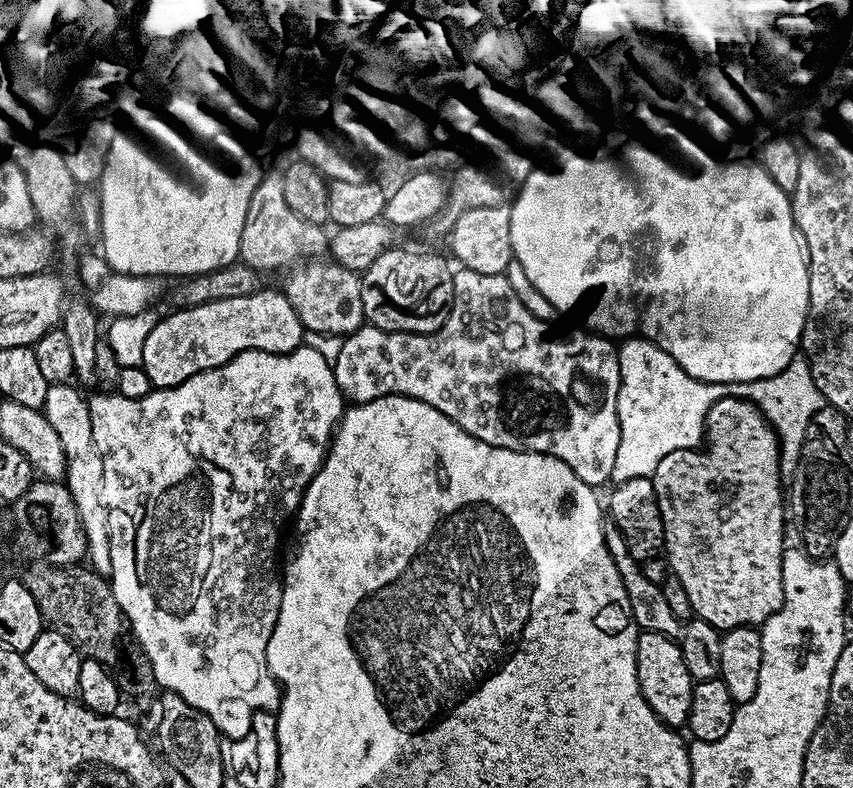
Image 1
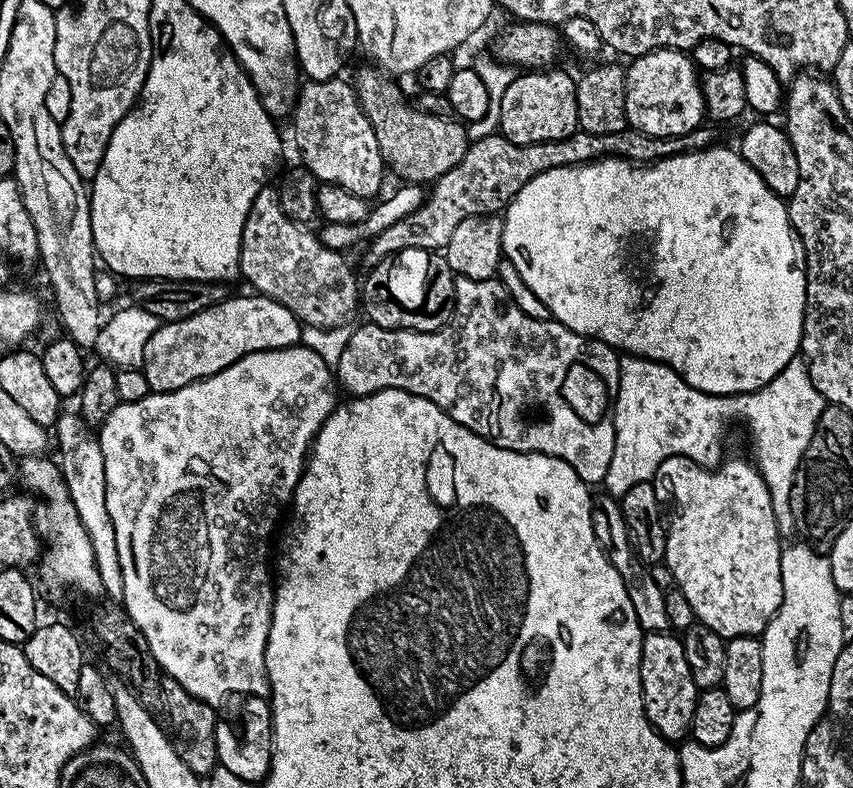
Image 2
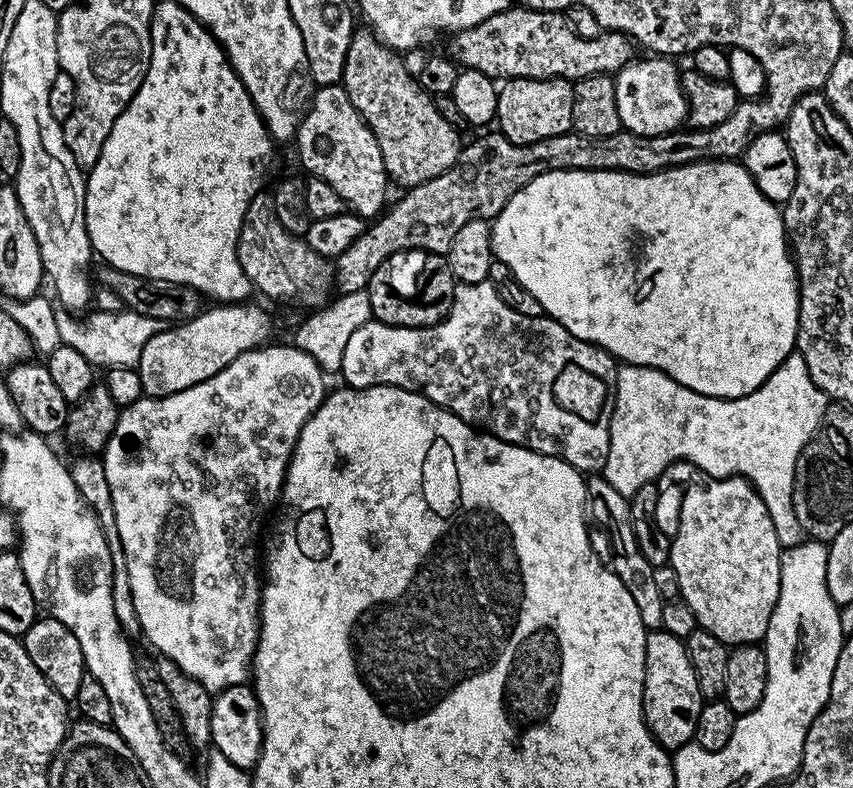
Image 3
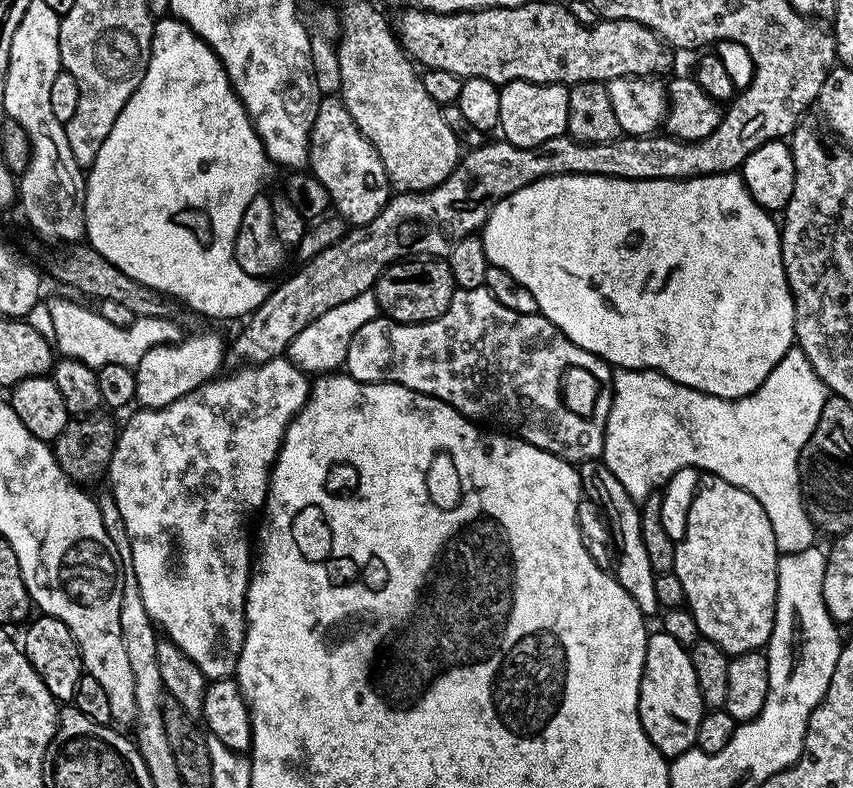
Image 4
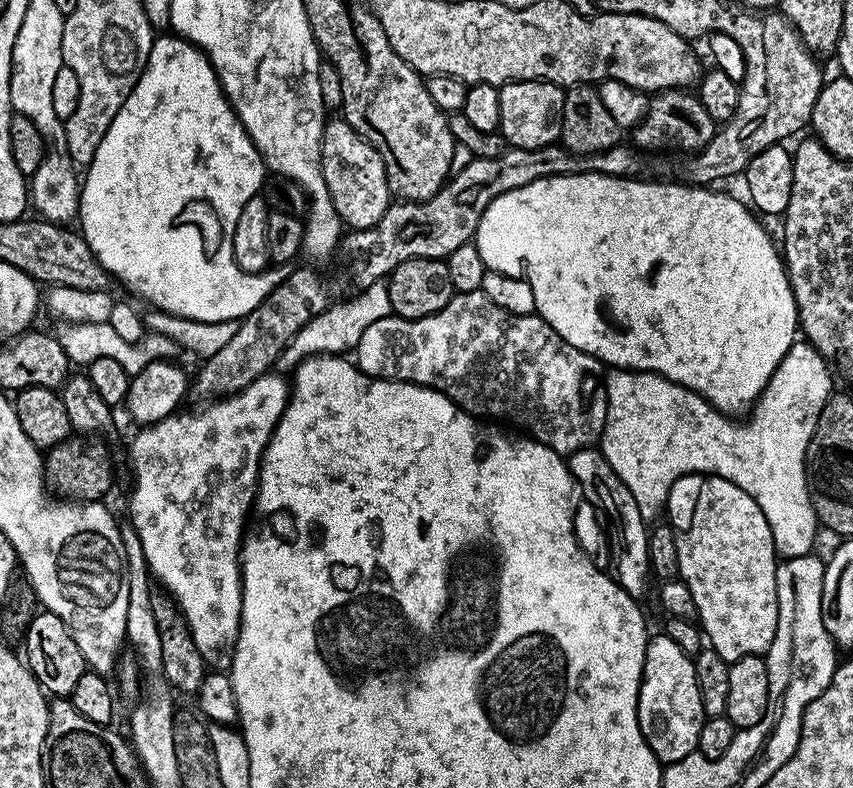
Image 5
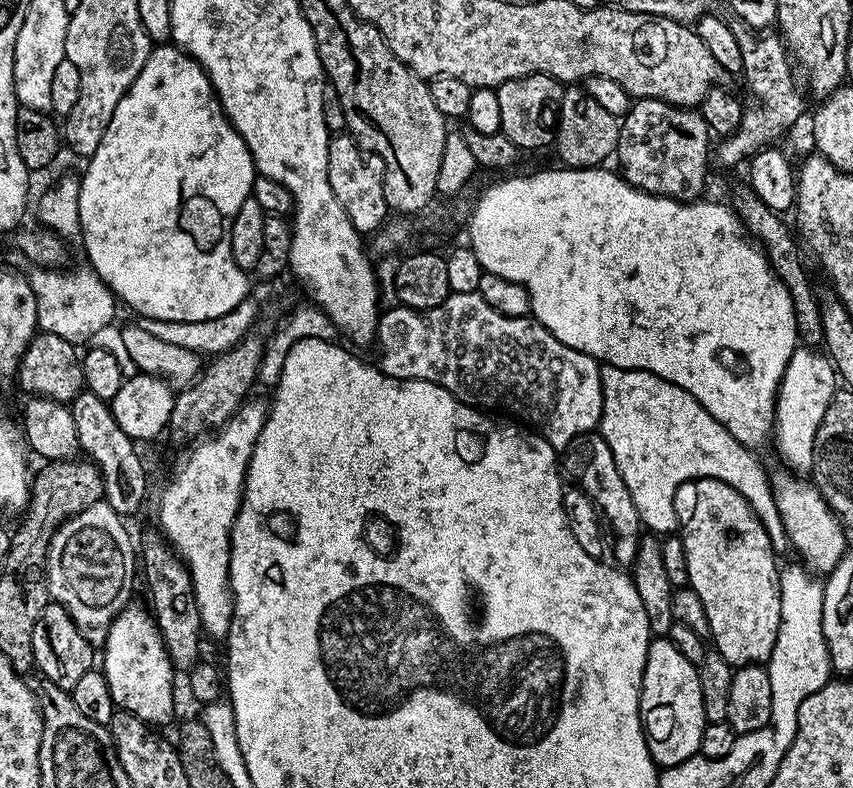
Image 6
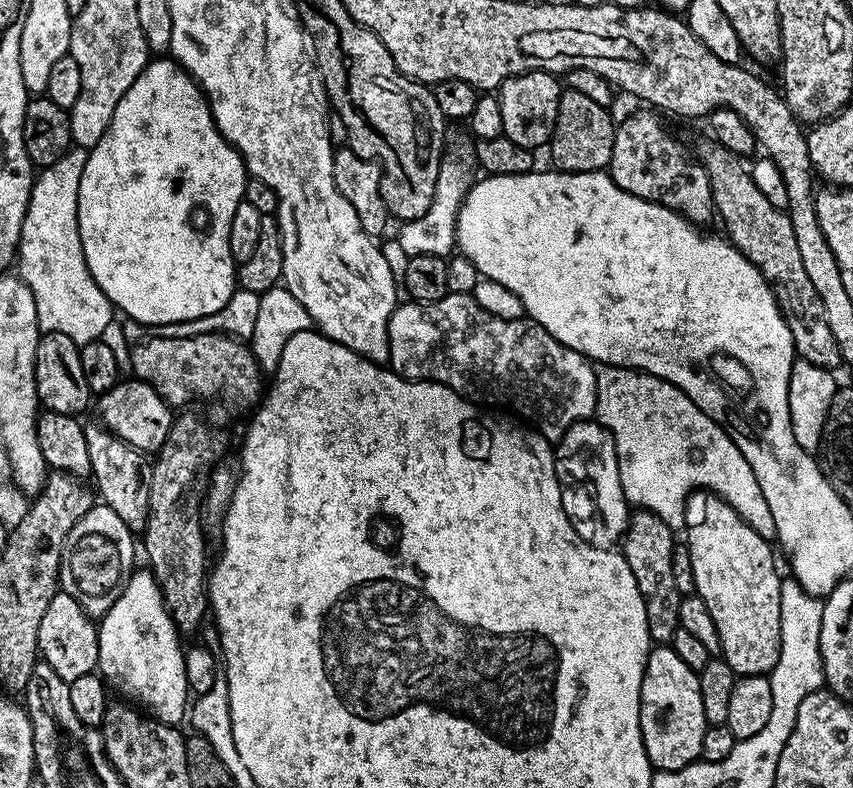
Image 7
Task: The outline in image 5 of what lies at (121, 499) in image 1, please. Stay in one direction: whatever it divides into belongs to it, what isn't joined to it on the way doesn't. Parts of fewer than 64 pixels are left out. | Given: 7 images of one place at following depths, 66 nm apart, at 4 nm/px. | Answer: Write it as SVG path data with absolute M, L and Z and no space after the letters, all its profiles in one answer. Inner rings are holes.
M265 374L250 386L233 396L214 400L203 405L201 412L177 411L171 416L139 429L140 433L132 440L128 448L128 460L132 463L132 493L128 496L128 516L130 527L137 531L141 539L142 550L149 573L165 584L167 595L176 602L176 607L184 616L190 634L194 638L194 646L198 646L198 654L204 656L205 665L212 670L228 670L232 666L232 652L236 649L236 639L240 633L240 615L242 614L242 582L240 581L240 546L244 543L246 525L250 520L256 502L256 484L260 481L260 459L264 456L266 446L282 418L288 405L290 384L283 375Z

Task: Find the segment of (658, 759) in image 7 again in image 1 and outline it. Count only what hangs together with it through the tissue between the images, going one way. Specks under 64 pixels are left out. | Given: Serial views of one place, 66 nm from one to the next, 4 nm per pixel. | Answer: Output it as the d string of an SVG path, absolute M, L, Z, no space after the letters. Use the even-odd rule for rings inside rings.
M641 631L636 638L636 677L638 686L657 718L670 728L687 725L692 685L690 670L682 662L682 650L673 637Z

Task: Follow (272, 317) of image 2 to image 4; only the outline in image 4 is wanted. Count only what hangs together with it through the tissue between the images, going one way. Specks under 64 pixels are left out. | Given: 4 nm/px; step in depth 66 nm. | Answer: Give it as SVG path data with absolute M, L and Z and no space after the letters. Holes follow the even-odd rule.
M200 332L197 336L188 334L178 344L156 344L146 351L135 366L135 403L140 408L170 406L170 402L190 394L213 379L221 371L220 363L223 365L225 360L226 340L216 332Z

